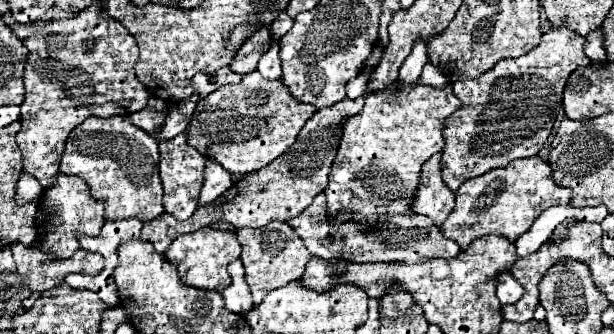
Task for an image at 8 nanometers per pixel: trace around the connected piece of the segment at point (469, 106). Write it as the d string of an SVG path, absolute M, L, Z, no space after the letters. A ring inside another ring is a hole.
M549 28L543 34L543 40L537 48L533 48L529 54L519 56L519 58L509 58L509 60L499 60L495 68L485 72L479 78L461 78L453 84L453 90L457 92L457 98L461 100L461 110L451 114L445 120L443 126L443 138L445 138L445 148L441 156L441 174L443 182L457 192L459 186L475 176L481 176L493 168L507 166L511 160L517 158L529 158L537 156L539 150L543 148L545 140L551 134L553 122L557 114L561 112L561 100L563 100L563 88L569 78L569 74L577 66L587 66L591 64L589 58L583 52L585 38L577 36L575 32L567 28Z

